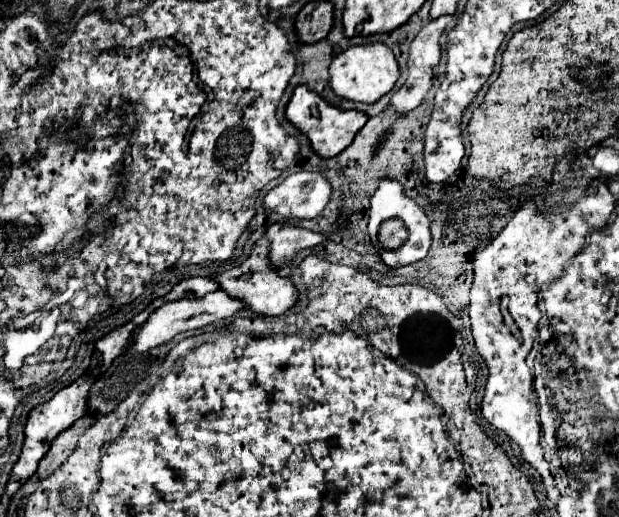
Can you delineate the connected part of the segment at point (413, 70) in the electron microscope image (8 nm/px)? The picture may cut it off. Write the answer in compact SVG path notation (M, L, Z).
M442 15L438 19L432 19L412 41L410 45L410 73L408 81L394 93L390 105L406 115L408 111L416 109L426 93L432 89L436 81L434 67L440 63L442 49L440 49L440 35L446 29L446 25L452 21L452 15Z

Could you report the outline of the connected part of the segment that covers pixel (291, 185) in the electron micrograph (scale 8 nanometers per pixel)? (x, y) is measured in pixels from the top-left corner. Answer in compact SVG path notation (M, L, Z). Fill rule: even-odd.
M300 171L288 175L278 187L268 191L264 207L286 219L314 219L324 211L332 195L332 185L320 173Z

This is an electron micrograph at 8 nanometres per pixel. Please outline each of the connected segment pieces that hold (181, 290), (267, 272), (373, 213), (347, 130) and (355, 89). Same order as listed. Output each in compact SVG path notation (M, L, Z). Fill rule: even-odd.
M190 277L186 281L182 281L178 287L174 287L174 291L170 293L170 299L180 299L186 293L196 293L196 295L206 295L208 291L212 291L214 287L218 287L218 283L214 283L210 277Z
M260 239L254 249L252 249L252 255L238 267L230 269L230 271L224 271L220 275L214 275L214 279L220 283L220 287L234 295L234 297L240 297L248 309L252 309L254 313L258 315L266 315L266 317L272 317L272 315L284 315L288 309L292 309L298 301L298 289L296 285L286 279L286 277L280 277L274 267L270 265L268 261L268 253L270 253L270 241L268 239Z
M386 177L378 183L378 189L372 195L368 231L378 233L380 223L392 217L402 219L408 231L412 229L422 231L430 225L430 219L426 217L424 209L420 209L420 205L416 205L416 201L404 193L404 187L400 185L400 181Z
M298 85L294 89L294 95L288 103L288 109L286 109L286 117L304 133L308 135L308 139L312 141L312 147L314 151L320 155L320 157L334 157L338 155L340 151L344 151L354 135L364 127L364 123L368 121L368 115L362 113L362 111L356 111L356 109L350 109L350 111L342 111L334 105L330 105L328 101L324 101L316 91L310 91L306 85Z
M368 43L368 45L352 45L346 51L342 51L330 65L330 85L336 91L336 95L360 101L360 103L374 103L388 91L392 91L394 83L400 77L398 61L392 53L392 49L384 43Z

